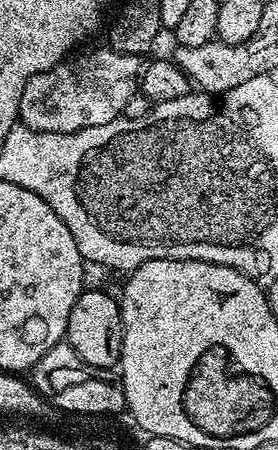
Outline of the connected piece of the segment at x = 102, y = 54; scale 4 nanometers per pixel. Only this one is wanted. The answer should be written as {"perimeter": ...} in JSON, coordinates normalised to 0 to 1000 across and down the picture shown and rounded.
{"perimeter":[[[371,109],[331,111],[320,120],[277,118],[194,151],[108,169],[94,196],[79,196],[68,269],[112,289],[263,298],[442,256],[468,213],[496,204],[511,129],[496,120]]]}

